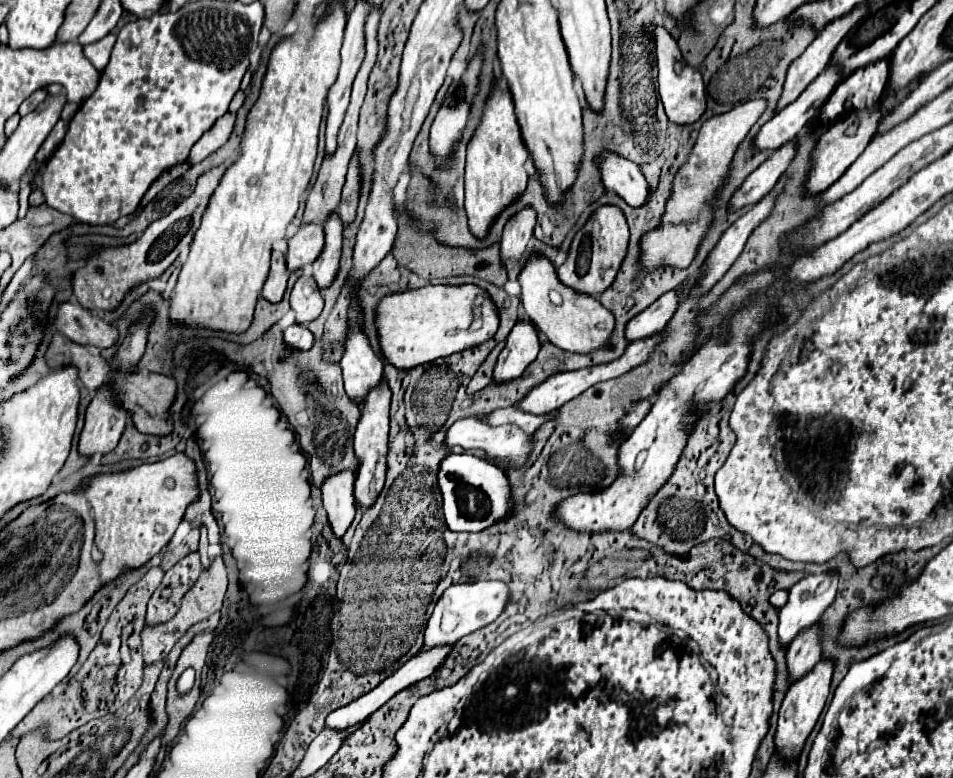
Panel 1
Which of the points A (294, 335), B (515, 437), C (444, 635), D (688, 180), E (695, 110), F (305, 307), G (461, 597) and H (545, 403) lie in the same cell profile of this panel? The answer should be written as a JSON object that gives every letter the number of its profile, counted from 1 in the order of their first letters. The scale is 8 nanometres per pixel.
{"A":1,"B":2,"C":3,"D":4,"E":5,"F":6,"G":3,"H":7}

